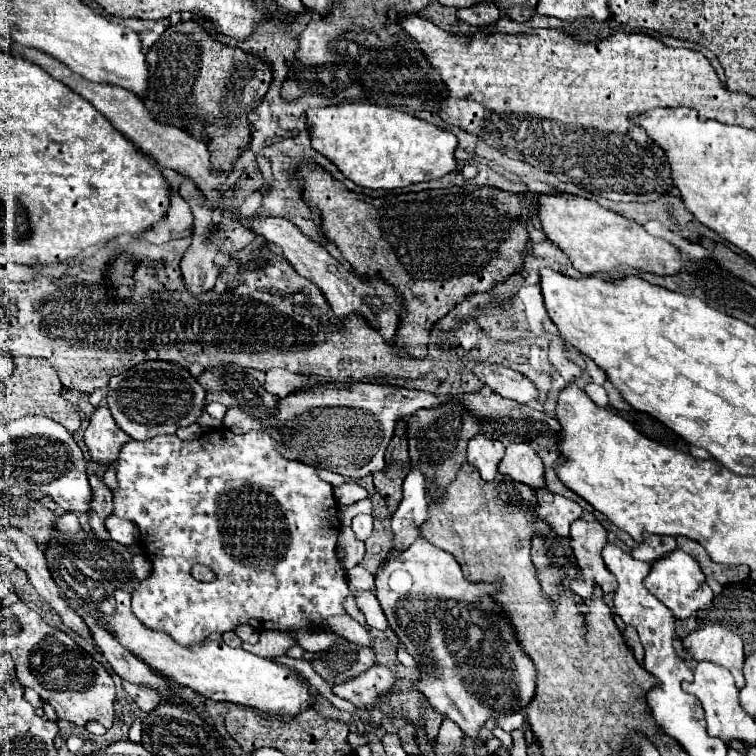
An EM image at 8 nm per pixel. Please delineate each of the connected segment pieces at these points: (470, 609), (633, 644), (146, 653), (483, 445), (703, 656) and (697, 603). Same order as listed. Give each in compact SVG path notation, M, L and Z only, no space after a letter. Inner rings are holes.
M418 535L418 537L420 537L420 539L416 539L410 547L406 547L406 549L402 549L402 551L394 549L394 551L390 553L390 559L386 559L386 561L380 563L380 567L378 567L376 575L374 575L374 577L376 577L376 581L374 581L374 595L376 595L378 601L380 601L380 607L382 607L384 615L386 615L386 619L388 619L390 629L394 629L394 633L398 635L398 639L406 645L406 649L408 649L414 657L416 657L416 653L418 653L418 659L420 659L418 665L420 665L420 671L422 671L420 683L418 683L418 691L428 697L430 705L432 705L438 713L450 717L466 735L476 737L476 735L478 735L478 729L480 729L488 719L496 717L494 709L516 709L516 707L522 709L522 707L526 707L526 703L534 697L534 675L536 675L536 671L534 671L534 665L530 663L530 659L526 659L526 655L522 655L522 649L518 647L518 643L514 643L514 635L510 633L510 625L508 625L508 621L506 621L506 615L504 615L504 611L496 605L496 601L492 599L492 593L496 591L496 587L494 587L494 585L488 585L488 583L484 583L484 585L480 585L480 583L474 585L474 583L466 581L464 575L462 575L462 571L460 571L458 561L454 559L454 555L450 555L450 553L446 553L446 551L434 547L434 545L432 545L430 541L426 541L422 535Z
M626 625L626 629L624 629L622 637L624 637L626 645L630 647L630 651L634 653L636 661L638 661L638 663L642 663L642 659L644 659L644 651L642 651L642 645L640 645L640 639L638 639L636 629L634 629L634 627L630 627L630 625Z
M118 589L116 591L116 613L104 615L98 613L104 619L108 629L114 633L114 637L136 657L140 657L148 667L156 669L158 673L174 679L180 685L186 685L194 689L196 693L214 699L214 701L232 701L240 703L252 709L258 709L262 713L274 713L274 715L298 715L306 709L310 709L316 701L316 695L310 691L308 681L292 667L278 663L276 659L264 659L258 655L252 655L244 651L242 647L230 647L224 641L212 641L204 645L190 645L180 647L170 639L170 635L162 631L150 631L148 627L142 627L138 617L130 609L130 593Z
M482 433L468 441L468 463L474 465L484 481L492 481L498 471L498 459L502 459L504 445L498 439L490 439Z
M708 623L692 631L684 641L686 651L694 655L696 661L714 661L726 667L736 681L736 687L742 689L744 675L744 641L738 633L722 623Z
M674 549L670 551L668 555L656 559L652 565L650 565L650 573L648 577L644 579L644 587L648 591L652 591L652 595L662 601L668 609L674 611L676 619L688 619L692 617L696 611L700 609L706 609L712 605L712 591L706 583L706 577L702 573L702 569L698 567L698 563L688 555L684 553L682 549Z

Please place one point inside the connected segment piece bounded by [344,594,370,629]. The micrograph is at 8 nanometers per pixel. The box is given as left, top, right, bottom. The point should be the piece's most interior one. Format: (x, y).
(351, 608)

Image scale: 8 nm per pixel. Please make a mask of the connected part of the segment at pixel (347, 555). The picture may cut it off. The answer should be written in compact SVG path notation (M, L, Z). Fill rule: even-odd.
M344 527L338 535L338 559L344 569L358 565L364 557L364 543L356 537L350 527Z

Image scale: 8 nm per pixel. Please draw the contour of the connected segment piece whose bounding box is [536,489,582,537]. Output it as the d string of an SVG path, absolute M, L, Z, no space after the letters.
M538 489L536 491L536 499L538 499L538 511L540 511L540 519L548 521L550 527L562 535L568 537L568 527L572 523L572 519L578 519L582 513L582 507L562 495L556 495L548 489Z

